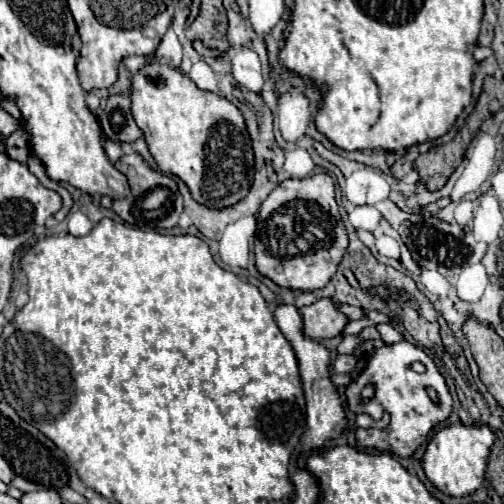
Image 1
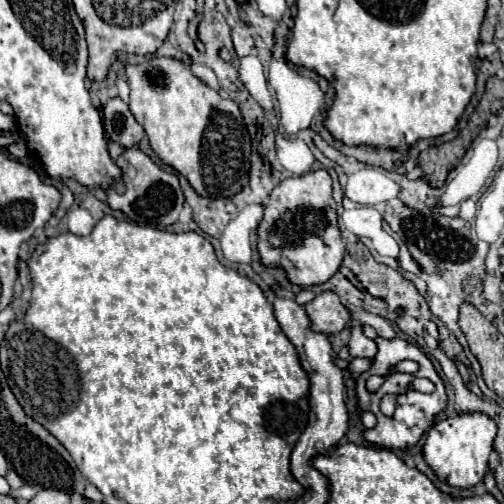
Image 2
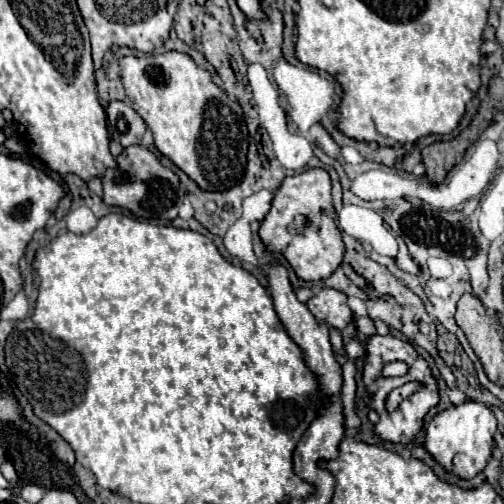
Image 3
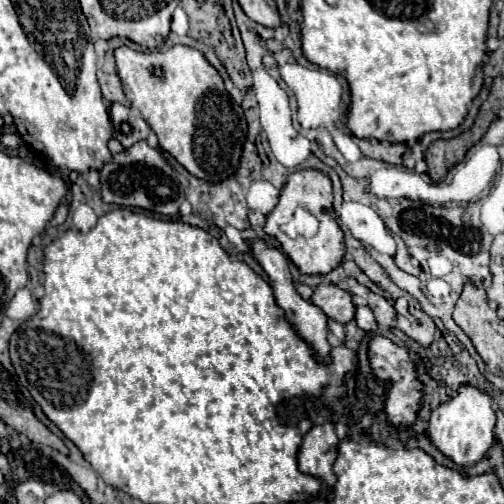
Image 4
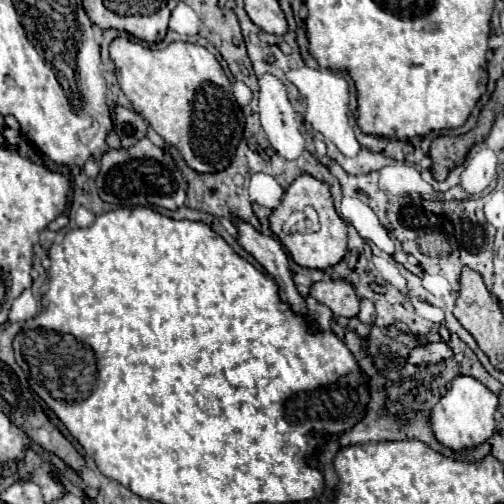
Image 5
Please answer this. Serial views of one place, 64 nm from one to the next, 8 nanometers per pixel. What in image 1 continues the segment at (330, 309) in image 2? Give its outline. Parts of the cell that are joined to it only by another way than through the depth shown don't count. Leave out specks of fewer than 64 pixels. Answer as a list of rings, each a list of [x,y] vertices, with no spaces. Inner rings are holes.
[[[320,298],[312,306],[306,306],[300,310],[304,326],[302,334],[312,340],[324,340],[334,338],[342,334],[348,318],[336,310],[336,304],[330,298]]]

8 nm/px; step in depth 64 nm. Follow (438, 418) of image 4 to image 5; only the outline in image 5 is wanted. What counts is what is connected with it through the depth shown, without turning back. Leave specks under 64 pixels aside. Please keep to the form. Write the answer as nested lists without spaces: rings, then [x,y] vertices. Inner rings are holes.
[[[456,376],[446,390],[444,398],[432,408],[430,412],[430,426],[440,444],[450,448],[452,452],[462,452],[476,448],[478,444],[488,442],[494,436],[494,412],[496,412],[498,398],[488,388],[484,388],[472,376]]]

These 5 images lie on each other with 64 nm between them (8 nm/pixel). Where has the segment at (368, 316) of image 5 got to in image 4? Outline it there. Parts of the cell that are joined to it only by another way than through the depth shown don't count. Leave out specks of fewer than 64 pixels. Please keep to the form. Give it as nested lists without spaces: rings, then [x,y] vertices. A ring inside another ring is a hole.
[[[362,306],[362,308],[356,310],[356,324],[364,332],[374,332],[376,330],[376,320],[374,320],[374,314],[370,312],[370,308]]]

